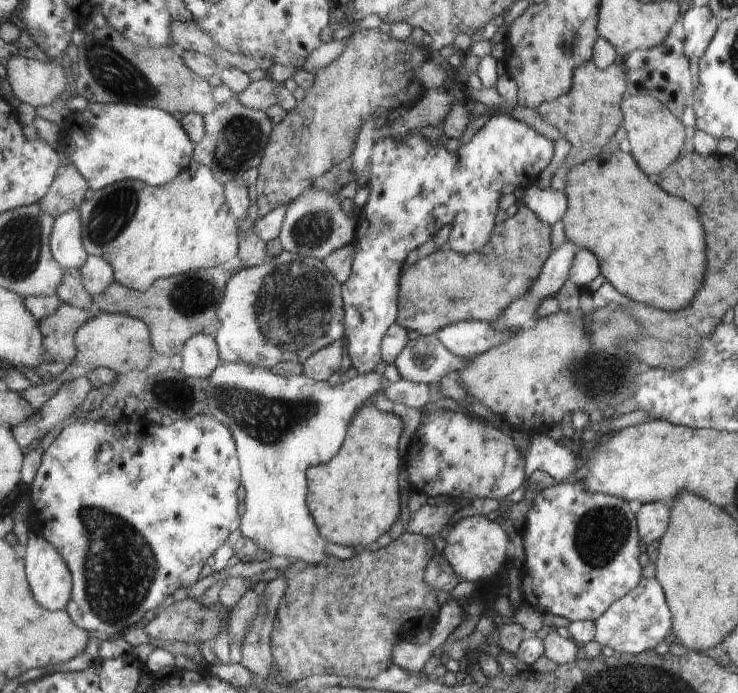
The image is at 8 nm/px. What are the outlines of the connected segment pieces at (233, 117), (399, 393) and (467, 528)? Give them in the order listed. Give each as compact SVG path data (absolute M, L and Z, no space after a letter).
M236 96L218 105L212 113L203 116L205 133L200 143L195 143L193 156L198 163L210 167L224 184L236 175L242 175L250 167L258 167L265 146L270 142L274 122L265 111L242 106Z
M404 379L390 383L384 388L385 395L393 402L417 408L419 411L431 405L430 387L424 383L416 384Z
M475 515L460 519L445 539L446 547L443 549L443 554L448 566L453 574L459 575L464 581L470 580L482 584L480 580L490 580L500 572L502 562L506 558L508 538L504 530L492 520L488 520L487 516Z

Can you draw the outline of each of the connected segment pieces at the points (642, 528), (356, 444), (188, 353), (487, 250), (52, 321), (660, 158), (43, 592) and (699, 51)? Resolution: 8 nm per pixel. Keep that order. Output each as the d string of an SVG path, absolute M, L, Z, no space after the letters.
M660 502L644 503L637 512L638 530L644 546L652 544L654 540L660 540L666 532L670 512Z
M373 403L363 406L350 425L342 450L328 462L311 466L308 470L308 505L310 514L316 520L318 530L326 542L344 546L368 546L376 542L384 532L392 528L400 514L400 456L398 442L402 436L402 420L394 413L380 412Z
M198 333L185 342L180 352L181 371L185 376L208 378L219 364L221 355L213 335Z
M521 205L514 216L508 217L502 224L497 224L492 237L481 251L463 255L446 245L422 259L415 258L401 274L397 323L406 330L415 330L420 335L432 335L446 325L463 320L494 322L508 306L532 289L550 250L550 226L526 205Z
M61 302L58 308L50 315L43 318L40 322L43 330L44 346L46 358L37 368L16 368L20 369L33 382L34 385L52 382L62 370L66 370L68 364L74 362L76 358L76 334L82 325L86 324L91 318L98 317L100 310L96 308L81 309L71 304Z
M626 94L622 101L622 114L625 114L623 126L630 143L630 154L638 160L638 166L656 176L664 172L678 158L684 146L682 122L672 116L672 111L665 103L650 95Z
M31 531L29 544L23 553L38 602L49 611L68 609L72 600L72 572L55 546L47 538Z
M708 5L690 8L683 17L685 30L685 54L690 59L700 58L708 48L719 20L713 16Z

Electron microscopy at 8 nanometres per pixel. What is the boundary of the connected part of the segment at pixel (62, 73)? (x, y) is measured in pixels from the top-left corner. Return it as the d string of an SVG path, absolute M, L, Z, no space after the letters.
M17 55L6 67L18 98L36 108L57 102L68 88L67 72L58 60L43 62Z

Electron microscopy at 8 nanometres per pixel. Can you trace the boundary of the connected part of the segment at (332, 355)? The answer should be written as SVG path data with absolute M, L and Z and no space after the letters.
M342 340L317 350L308 361L303 363L303 374L315 381L327 381L334 372L338 372L342 360Z

